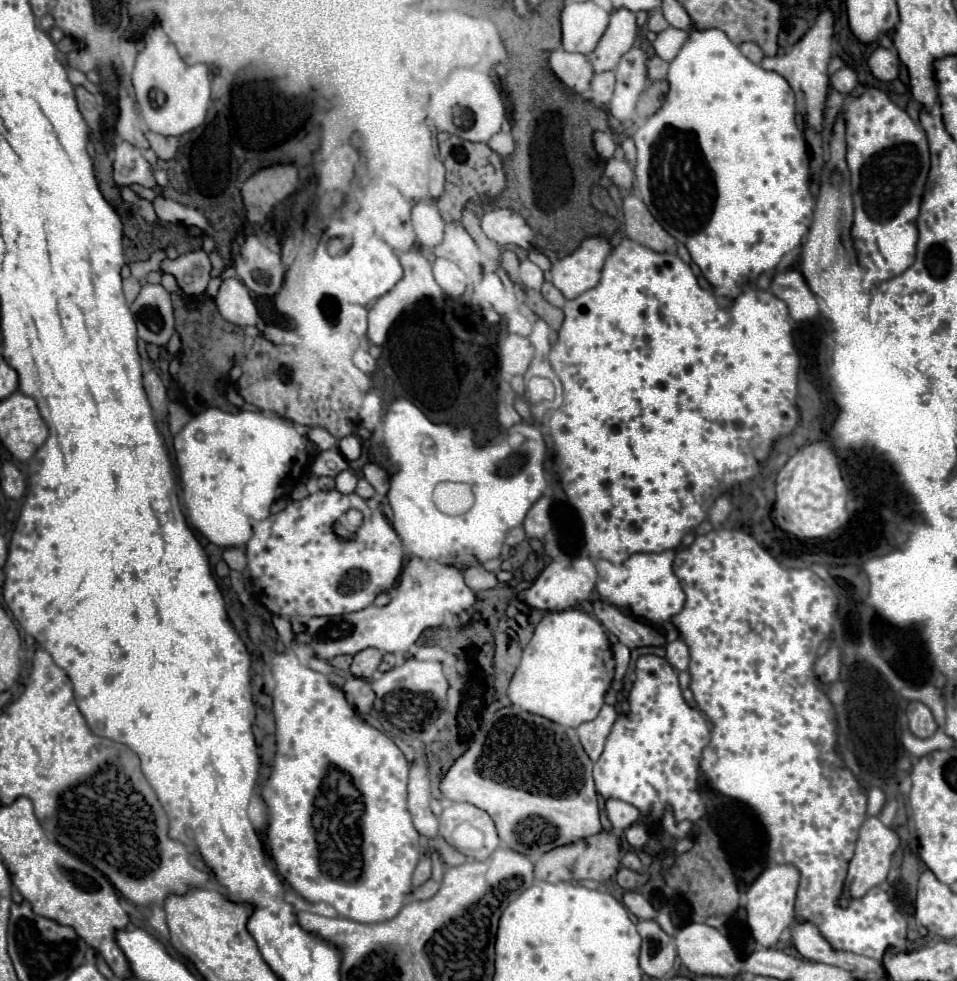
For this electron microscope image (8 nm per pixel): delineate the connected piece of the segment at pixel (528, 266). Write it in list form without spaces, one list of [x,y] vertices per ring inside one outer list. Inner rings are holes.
[[[524,259],[520,263],[520,281],[530,289],[540,289],[544,283],[542,269],[538,265],[534,265],[530,259]]]

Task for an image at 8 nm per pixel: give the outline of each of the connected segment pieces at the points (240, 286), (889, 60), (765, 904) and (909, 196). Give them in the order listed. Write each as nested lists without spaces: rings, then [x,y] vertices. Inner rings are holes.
[[[236,277],[222,281],[216,297],[216,307],[220,315],[234,325],[240,325],[240,327],[256,325],[256,319],[258,319],[256,305],[246,285]]]
[[[878,47],[868,59],[868,67],[872,75],[880,81],[892,81],[898,77],[898,57],[890,49]]]
[[[770,863],[764,869],[764,873],[750,885],[750,889],[746,893],[746,897],[748,897],[746,913],[748,913],[748,927],[750,927],[756,943],[760,943],[764,947],[772,947],[782,937],[782,933],[792,925],[798,879],[800,879],[800,873],[796,867]]]
[[[868,89],[860,97],[846,101],[846,141],[848,141],[848,167],[852,173],[852,197],[854,197],[854,223],[852,239],[862,267],[862,287],[870,291],[882,281],[888,281],[908,269],[914,261],[918,229],[916,217],[920,211],[922,191],[930,169],[930,153],[926,133],[910,119],[910,115],[894,105],[890,97],[880,89]]]

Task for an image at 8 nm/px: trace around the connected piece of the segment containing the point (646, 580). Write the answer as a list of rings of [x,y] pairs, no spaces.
[[[674,551],[636,553],[622,565],[612,565],[610,561],[600,559],[596,563],[598,567],[596,591],[600,593],[600,597],[606,597],[612,605],[618,605],[620,609],[630,609],[634,617],[654,621],[654,623],[668,621],[684,607],[684,591],[680,587],[680,581],[674,575],[672,557]]]

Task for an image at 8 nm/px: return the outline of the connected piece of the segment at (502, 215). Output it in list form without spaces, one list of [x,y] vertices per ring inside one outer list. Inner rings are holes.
[[[492,209],[482,217],[482,231],[498,245],[514,245],[522,249],[534,247],[534,233],[520,213],[512,209]]]

